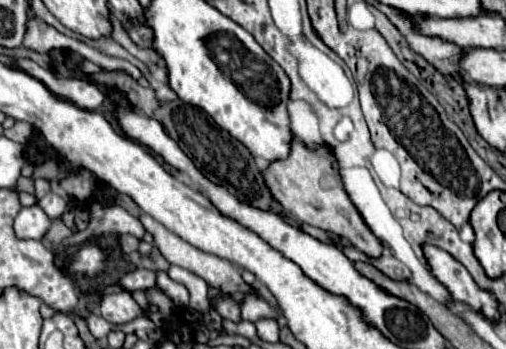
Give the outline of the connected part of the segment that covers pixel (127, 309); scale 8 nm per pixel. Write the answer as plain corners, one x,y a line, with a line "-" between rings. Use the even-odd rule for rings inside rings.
119,291
103,297
99,305
99,313
105,321
113,325
125,325
143,315
143,309
135,303
135,299
127,291

